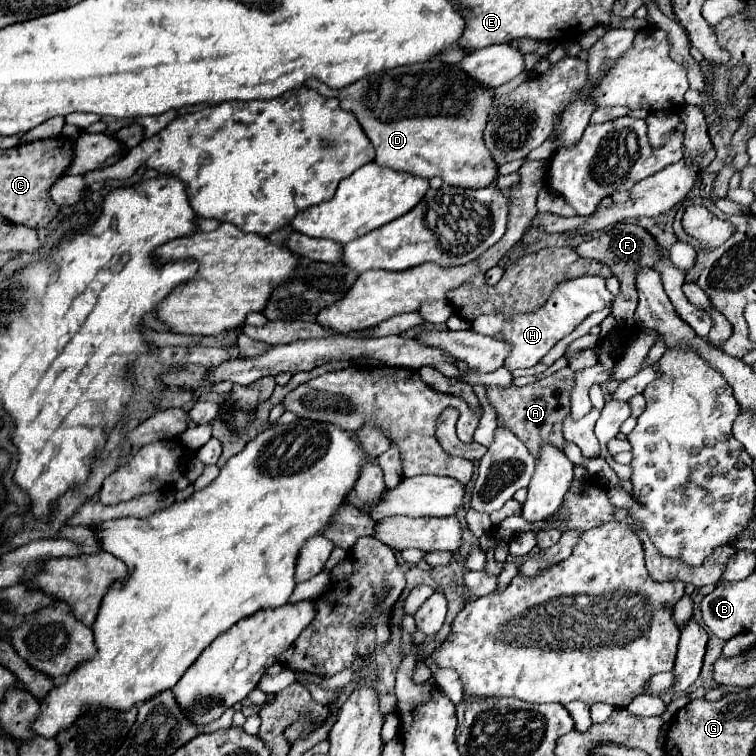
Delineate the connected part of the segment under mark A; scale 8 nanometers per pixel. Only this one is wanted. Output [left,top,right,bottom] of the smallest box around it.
[486,366,574,458]

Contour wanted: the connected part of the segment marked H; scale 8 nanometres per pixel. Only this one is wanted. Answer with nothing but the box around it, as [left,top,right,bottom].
[472,276,614,370]

